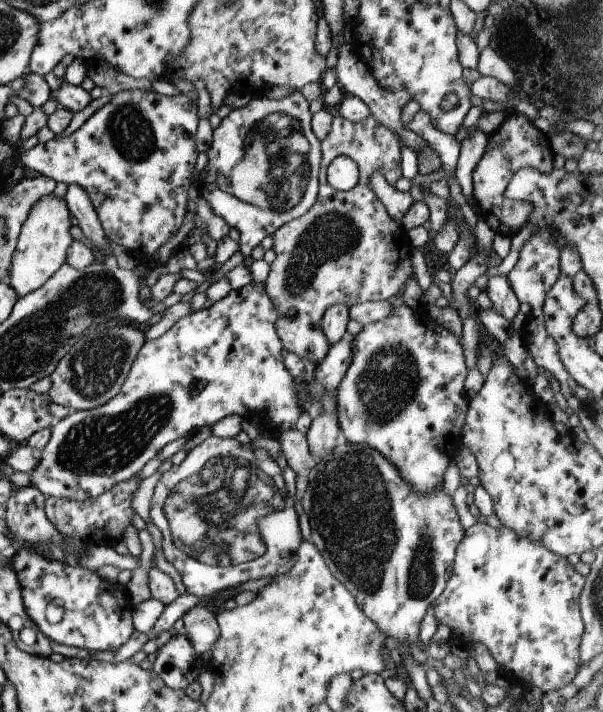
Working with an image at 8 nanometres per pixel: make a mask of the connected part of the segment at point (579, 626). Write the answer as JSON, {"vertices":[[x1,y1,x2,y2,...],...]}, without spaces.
{"vertices":[[474,523,464,531,463,538,455,548,455,556,450,564,451,574,449,574,449,577,446,576,443,592,434,600,435,622,436,624,445,624,451,630,451,640,457,642,457,644,462,642,468,647,473,644,483,644,491,658,496,662,498,671,510,680,519,684,526,683,531,688,539,688,543,693,549,692,549,690,557,690,557,688,565,688,565,684,569,684,573,680,579,668,579,644,581,644,584,631,584,624,579,612,579,595,584,585,584,577,577,573,565,559,563,556,553,554,537,542,523,540,523,538,515,536,515,532,511,532,509,528,505,528,503,525,499,528,492,528,486,523]]}

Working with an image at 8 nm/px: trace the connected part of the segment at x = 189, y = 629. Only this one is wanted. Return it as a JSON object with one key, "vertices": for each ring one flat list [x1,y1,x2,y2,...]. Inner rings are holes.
{"vertices":[[194,605,193,608,185,610,181,622,183,622,183,636,189,640,191,648,197,652,199,661,202,662,201,654,212,650,213,644,219,638,214,609,207,608,205,605]]}

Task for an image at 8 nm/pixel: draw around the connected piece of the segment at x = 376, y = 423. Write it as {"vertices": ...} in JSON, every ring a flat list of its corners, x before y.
{"vertices":[[400,298,391,300,392,310,391,313,383,320,363,325,361,331,352,338,351,342,351,364,342,376,339,386,335,392,335,410,337,410,338,428,341,429,343,436,347,442,351,444,365,444,369,446,371,450,379,452,383,458,387,459,389,464,393,464,399,471,399,476,407,484,413,492,417,494,427,494,431,492,433,488,442,488,443,486,443,474,447,470,447,464,453,460,455,453,461,448,462,439,462,424,467,412,469,398,465,394,463,389,463,380,467,374,464,363,464,356,462,352,461,344,455,334,451,334,449,330,436,324,428,316,428,310,426,303,421,300,421,304,412,310,405,303,401,302]]}

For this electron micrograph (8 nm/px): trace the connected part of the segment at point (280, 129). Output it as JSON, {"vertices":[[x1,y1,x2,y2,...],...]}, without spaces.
{"vertices":[[294,91,286,98,281,100,269,100,260,94,255,99,251,99,248,104,242,108,232,110,221,119,221,123,215,130,213,129,212,142,207,151,207,165,205,170,201,172,197,181,198,195,203,197,209,204,212,212,221,217,227,223,227,226,233,228,239,233,238,244,240,246,240,253,243,256,243,264,247,264,250,257,250,251,258,246,266,236,272,236,283,224,290,222,302,216,315,203,318,194,318,173,320,170,321,150,320,141,315,137,311,131,312,115,308,110,308,101,303,99,299,91]]}

